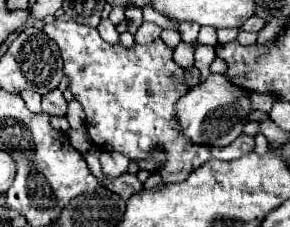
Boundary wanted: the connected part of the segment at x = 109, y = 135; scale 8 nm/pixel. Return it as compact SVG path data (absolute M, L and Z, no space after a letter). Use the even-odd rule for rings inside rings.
M59 21L45 25L45 33L59 45L65 61L63 73L71 79L71 93L85 109L85 129L95 147L101 151L117 151L129 159L147 159L161 145L167 155L167 165L159 171L165 183L185 181L191 171L199 169L209 159L233 161L253 151L255 139L249 135L237 137L225 149L189 145L179 131L175 117L175 103L189 87L183 83L185 71L173 61L173 49L161 39L147 45L123 47L109 45L101 39L95 27L75 21Z

